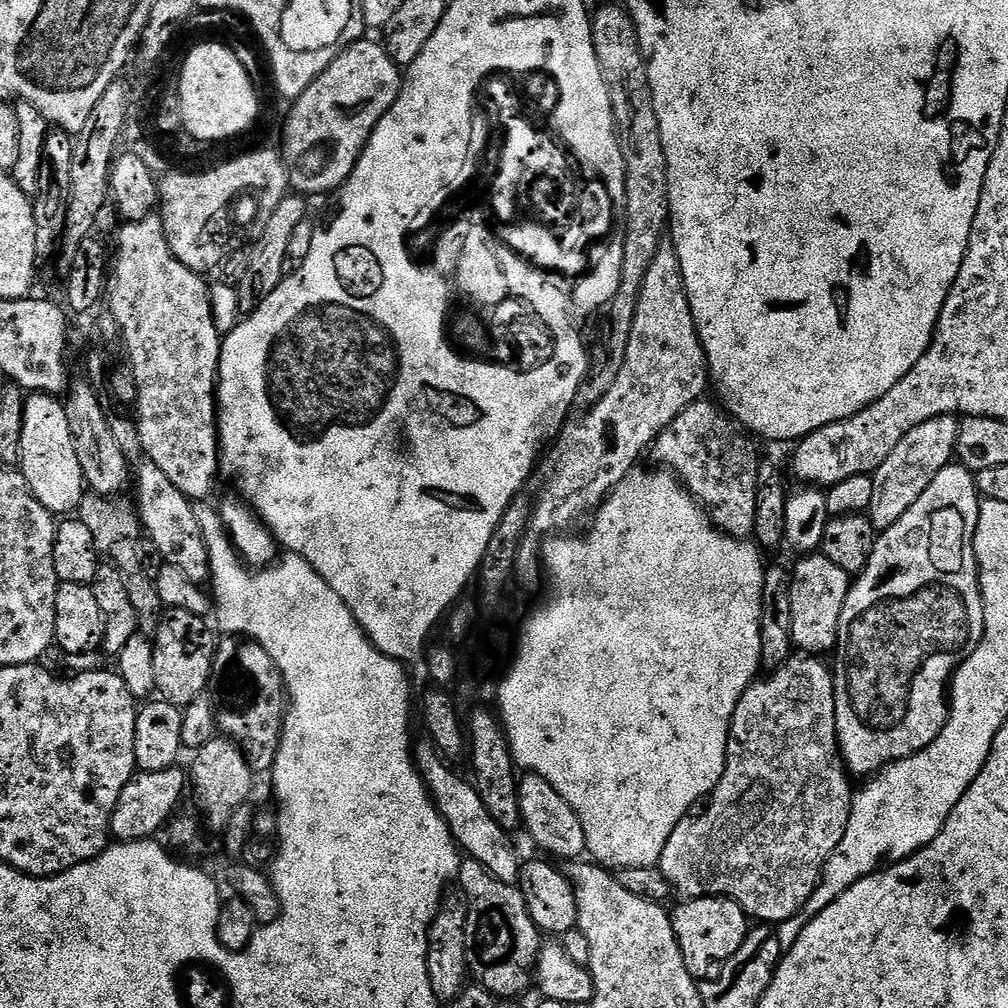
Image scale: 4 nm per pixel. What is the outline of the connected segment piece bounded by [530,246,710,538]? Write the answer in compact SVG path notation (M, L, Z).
M661 246L642 282L638 314L634 316L634 326L630 326L630 343L626 345L626 362L622 362L617 381L602 402L595 404L588 412L577 415L577 420L569 419L551 445L548 473L544 476L540 493L534 496L531 531L537 532L540 538L548 538L575 529L572 527L579 520L587 521L618 486L618 482L622 482L639 465L636 463L640 455L655 445L666 426L670 426L670 422L674 422L682 410L701 399L707 393L704 392L707 388L710 388L708 359L696 329L694 314L690 310L682 266L675 248Z

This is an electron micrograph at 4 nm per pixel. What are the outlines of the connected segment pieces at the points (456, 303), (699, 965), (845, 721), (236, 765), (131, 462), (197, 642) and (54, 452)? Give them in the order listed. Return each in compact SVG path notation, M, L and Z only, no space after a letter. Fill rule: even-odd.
M461 252L458 254L458 266L454 266L453 272L440 272L440 268L436 268L436 276L444 280L444 316L440 316L440 340L444 340L444 348L452 352L452 360L472 364L472 368L500 368L500 372L512 372L512 376L532 376L532 372L540 372L540 368L556 364L548 316L544 316L544 312L540 312L540 308L536 308L528 296L504 292L500 300L480 300L480 296L476 296L476 292L468 292L468 284L464 284L464 255Z
M703 896L697 900L684 900L677 906L676 912L671 913L674 934L678 938L678 946L682 950L682 962L686 962L686 970L697 980L714 980L716 975L724 968L724 963L742 946L742 942L748 937L750 931L750 917L742 910L738 902L726 899L725 896Z
M953 462L944 467L922 490L918 502L894 522L894 526L883 529L877 535L874 554L870 554L870 562L864 571L853 579L852 589L848 591L846 606L842 610L842 622L840 623L840 638L838 641L838 653L840 652L840 672L835 673L836 682L836 733L840 743L840 754L844 758L844 767L853 777L864 776L871 778L880 769L896 760L918 754L942 734L942 730L948 721L948 709L950 707L950 681L957 668L978 650L984 633L984 595L980 589L980 567L976 564L976 551L974 550L974 538L978 526L978 514L980 513L980 501L982 497L976 490L976 477L969 468L959 462Z
M217 734L212 741L195 749L193 756L196 757L192 760L192 772L190 768L191 795L192 792L196 795L196 804L200 807L199 815L203 823L207 827L209 824L216 834L223 833L234 810L238 810L238 806L249 803L253 799L251 797L253 770L246 762L240 745L223 734Z
M113 419L111 421L114 434L117 436L122 454L128 460L128 467L134 470L134 486L136 482L136 494L134 502L138 507L140 521L146 533L147 539L160 551L161 561L170 566L178 566L186 578L190 578L195 584L203 585L209 579L210 554L206 550L206 538L202 526L198 526L198 514L193 501L188 499L170 478L166 478L163 470L158 470L154 462L144 452L140 445L140 435L135 427L130 426L124 420Z
M173 608L163 613L154 633L154 682L156 692L172 704L185 706L207 693L216 661L217 633L205 617Z
M31 393L25 399L18 471L29 483L38 502L50 513L72 514L79 509L86 494L86 483L82 466L78 464L78 457L74 452L74 442L71 441L65 403L57 397Z

